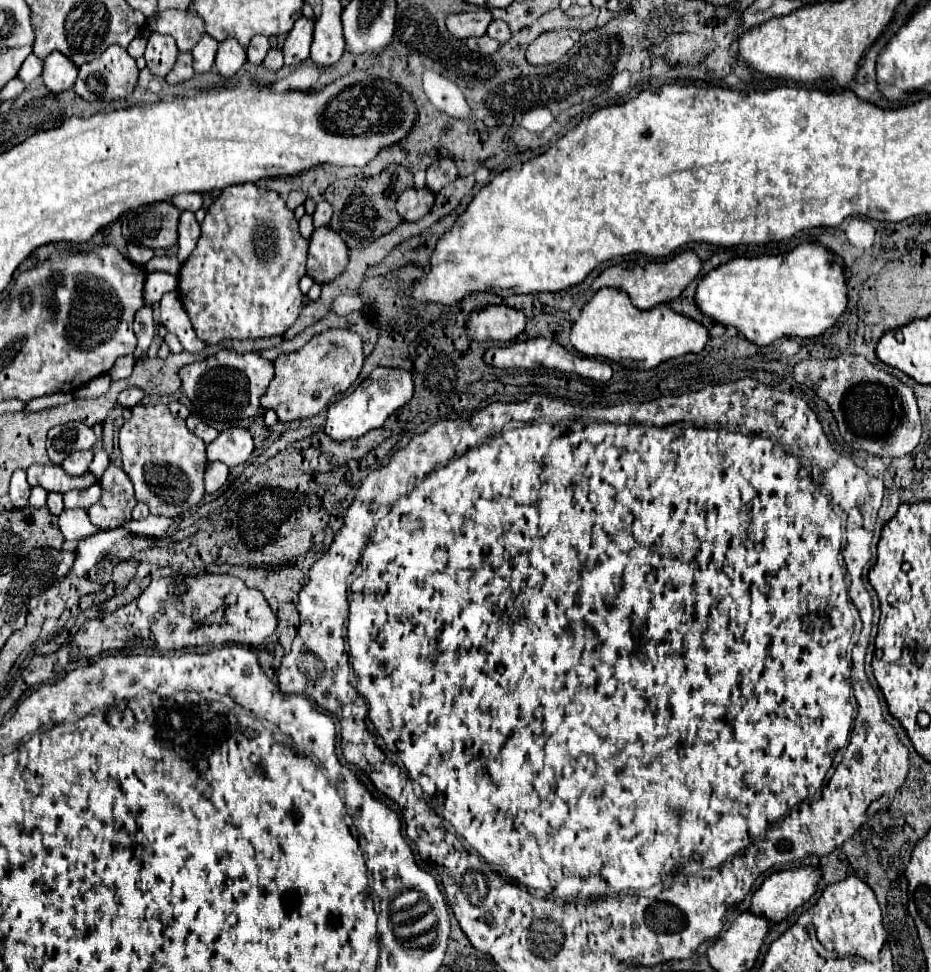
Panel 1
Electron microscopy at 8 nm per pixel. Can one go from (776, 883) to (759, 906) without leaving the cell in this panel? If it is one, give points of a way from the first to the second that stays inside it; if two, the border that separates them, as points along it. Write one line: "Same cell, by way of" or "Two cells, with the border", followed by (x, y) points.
Same cell, by way of (768, 895)

